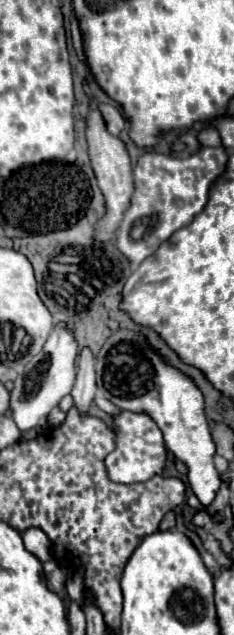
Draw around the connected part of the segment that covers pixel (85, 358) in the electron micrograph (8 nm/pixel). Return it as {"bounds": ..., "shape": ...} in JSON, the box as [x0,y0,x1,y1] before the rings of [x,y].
{"bounds":[72,349,96,413],"shape":[[[84,349],[80,355],[80,369],[76,375],[76,383],[72,389],[74,405],[82,411],[88,413],[88,405],[92,403],[96,393],[96,375],[94,375],[94,357],[90,349]]]}

